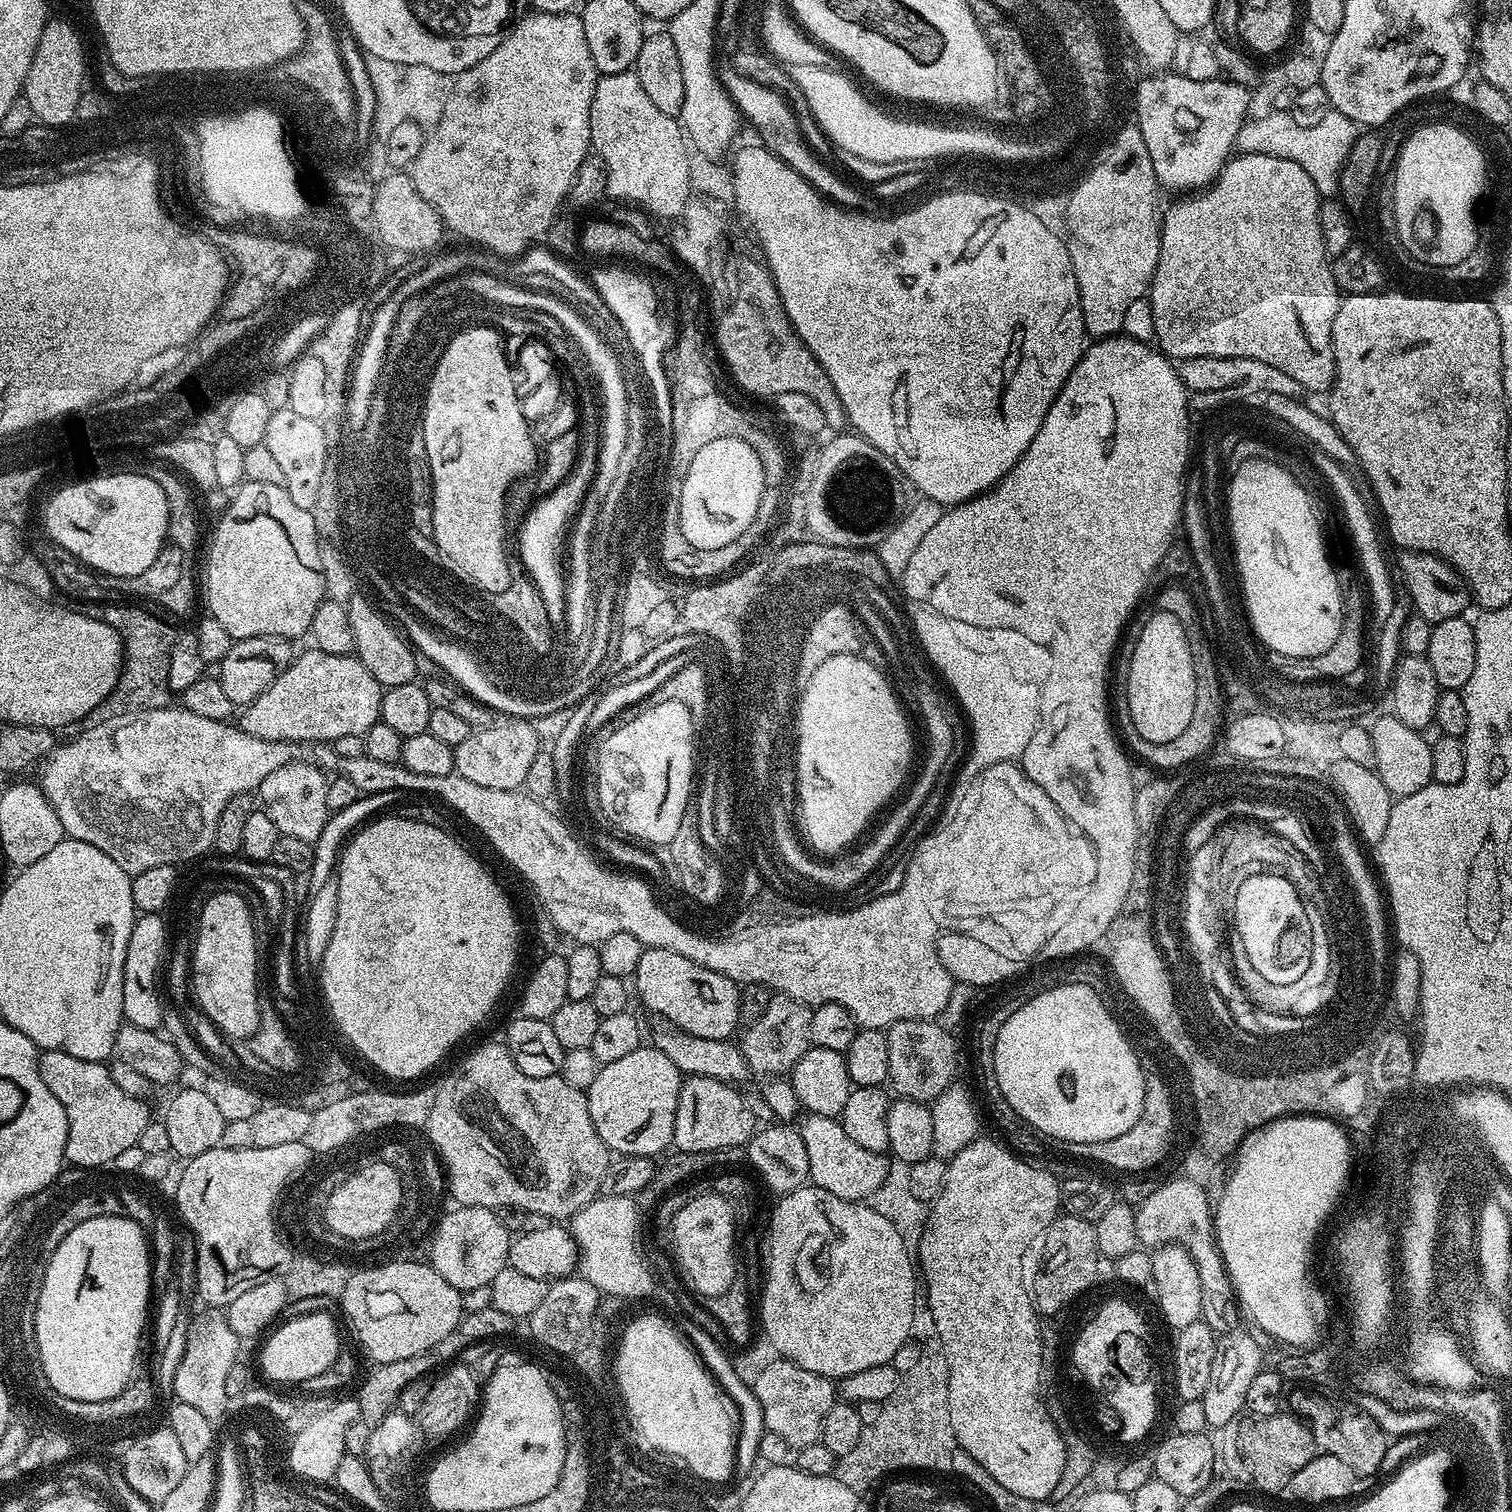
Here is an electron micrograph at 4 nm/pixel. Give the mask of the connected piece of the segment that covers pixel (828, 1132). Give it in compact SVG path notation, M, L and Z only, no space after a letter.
M807 1113L798 1124L800 1139L807 1150L811 1183L844 1201L863 1203L878 1191L887 1177L891 1161L885 1153L867 1150L853 1142L839 1119Z

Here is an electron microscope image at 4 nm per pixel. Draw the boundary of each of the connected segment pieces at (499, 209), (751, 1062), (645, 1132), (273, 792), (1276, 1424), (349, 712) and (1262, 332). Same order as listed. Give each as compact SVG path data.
M533 11L531 15L517 19L509 27L507 36L497 48L490 50L490 54L486 54L482 62L470 66L453 79L452 86L447 89L445 95L448 97L442 100L440 121L427 133L422 150L418 150L418 158L414 158L410 169L410 175L418 194L422 194L422 198L426 198L426 202L430 202L430 206L438 210L438 214L444 219L445 229L449 233L457 232L458 235L465 236L466 239L473 240L476 244L481 244L481 249L501 258L516 258L528 252L530 245L536 242L531 242L531 240L538 239L547 228L549 230L553 227L553 221L561 211L559 210L560 203L564 204L569 199L569 192L579 168L584 160L589 159L592 148L590 106L594 98L598 73L594 66L594 58L590 58L590 46L586 46L586 30L582 26L579 15L571 11Z
M773 995L772 1001L766 1006L766 1014L758 1018L758 1022L747 1025L744 1040L739 1041L740 1051L743 1052L749 1069L753 1073L765 1072L768 1078L780 1078L791 1073L792 1067L800 1061L804 1051L809 1048L808 1027L812 1013L809 1005L789 996Z
M641 1046L618 1062L603 1065L598 1078L594 1078L594 1086L586 1093L598 1138L602 1138L613 1153L621 1152L621 1157L656 1158L664 1147L672 1144L674 1110L678 1110L681 1083L678 1066L654 1046Z
M297 762L274 770L270 778L263 780L258 789L258 800L262 810L270 814L274 826L278 826L280 835L302 838L302 842L315 845L330 815L326 806L327 789L324 772L310 763Z
M1292 1414L1258 1416L1256 1423L1244 1424L1244 1432L1240 1432L1240 1444L1244 1444L1244 1452L1252 1460L1256 1480L1264 1484L1264 1494L1280 1494L1286 1482L1318 1455L1311 1428L1303 1419L1295 1418Z
M309 647L301 655L295 655L286 671L266 691L247 705L241 712L238 726L252 737L264 741L288 743L329 743L344 735L363 737L370 726L379 723L383 685L377 682L366 666L355 655L330 655L318 647Z
M1245 152L1236 154L1225 164L1219 176L1207 188L1195 194L1184 194L1168 209L1163 209L1160 225L1160 253L1158 266L1152 276L1150 300L1152 296L1152 332L1156 335L1155 343L1161 352L1173 361L1190 358L1258 358L1258 362L1266 362L1266 366L1275 366L1282 374L1290 374L1294 382L1304 385L1309 393L1324 392L1331 389L1336 380L1336 363L1332 349L1332 323L1334 314L1338 314L1342 291L1335 282L1330 257L1324 248L1322 230L1319 229L1321 189L1298 166L1298 162L1290 162L1286 158L1278 158L1270 154Z

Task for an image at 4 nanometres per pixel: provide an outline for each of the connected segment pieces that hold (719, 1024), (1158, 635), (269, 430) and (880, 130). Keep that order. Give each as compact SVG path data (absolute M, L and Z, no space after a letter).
M645 947L642 958L638 958L634 992L650 1011L664 1019L661 1021L698 1038L727 1040L740 1024L740 988L736 981L690 962L674 950Z
M1163 610L1157 612L1145 622L1136 636L1136 645L1132 648L1132 661L1128 664L1128 700L1126 707L1130 710L1132 731L1148 744L1165 744L1182 730L1186 730L1190 717L1194 715L1194 698L1196 697L1196 679L1194 678L1194 658L1190 654L1190 642L1182 622L1174 614Z
M285 406L273 411L270 426L266 426L264 435L264 445L282 469L283 488L290 494L290 498L294 498L296 505L309 510L314 508L318 499L323 467L326 466L327 454L330 451L324 426L321 421L305 418L303 414L294 414L292 408Z
M822 64L820 66L790 65L786 69L790 78L805 94L816 123L841 153L849 152L858 155L859 158L878 163L898 162L896 156L925 156L928 161L928 152L936 152L936 148L952 148L952 144L960 144L960 126L939 128L936 124L915 124L912 120L895 120L894 117L887 116L882 109L875 108L842 73L831 72L828 68Z

